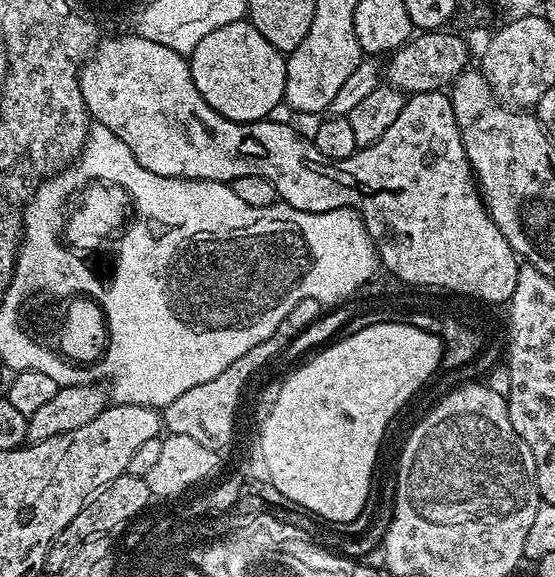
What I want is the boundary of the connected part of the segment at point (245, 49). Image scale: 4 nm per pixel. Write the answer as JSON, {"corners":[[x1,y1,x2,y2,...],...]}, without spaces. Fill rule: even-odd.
{"corners":[[248,20,224,24,200,40,188,56,192,80,204,100,220,116,233,122,266,120,273,107,284,98,286,58]]}

